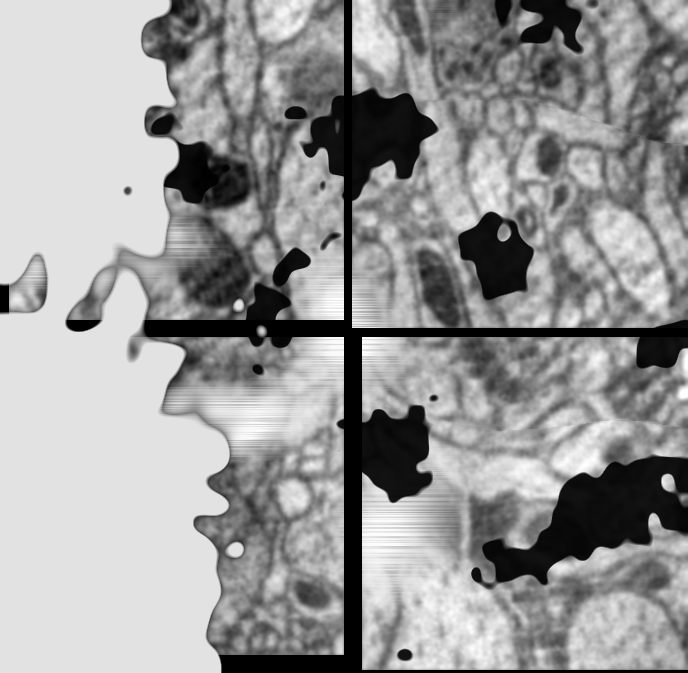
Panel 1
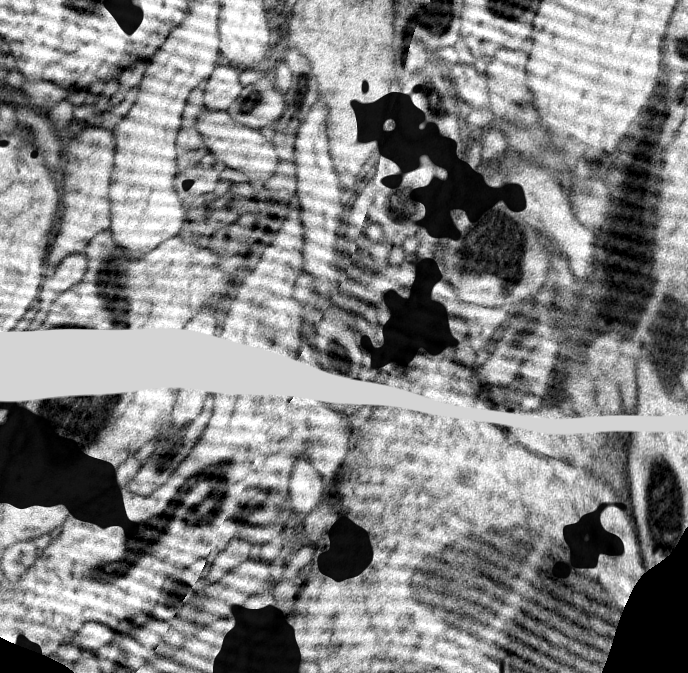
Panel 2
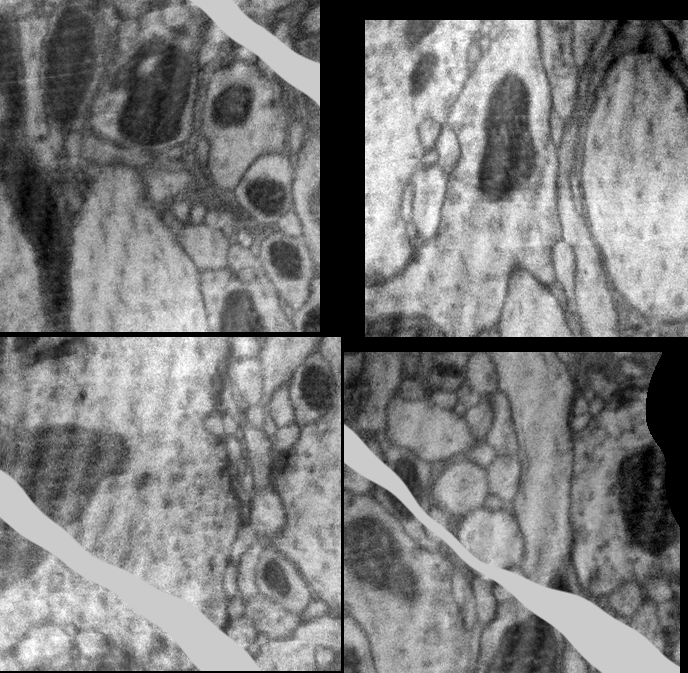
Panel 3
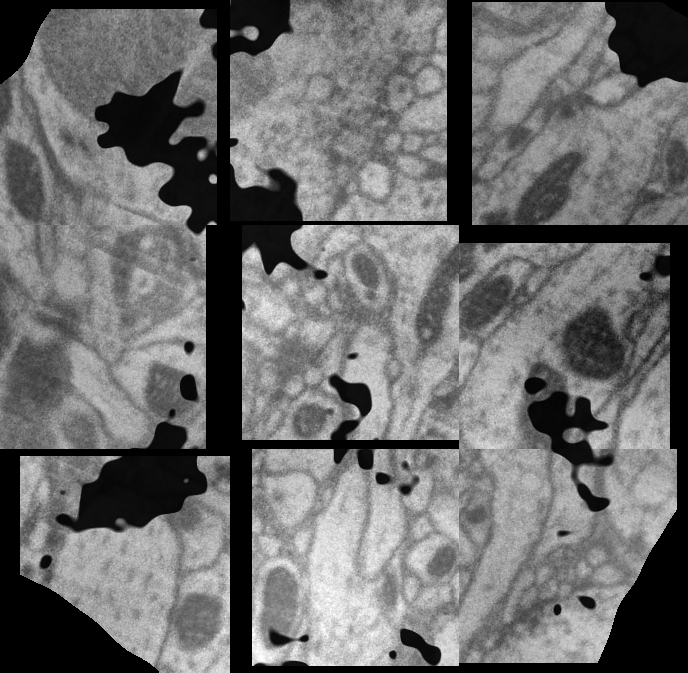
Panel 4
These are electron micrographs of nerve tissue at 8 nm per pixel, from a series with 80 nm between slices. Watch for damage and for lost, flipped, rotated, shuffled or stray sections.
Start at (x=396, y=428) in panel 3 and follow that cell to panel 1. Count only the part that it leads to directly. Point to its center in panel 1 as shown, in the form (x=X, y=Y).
(x=580, y=124)

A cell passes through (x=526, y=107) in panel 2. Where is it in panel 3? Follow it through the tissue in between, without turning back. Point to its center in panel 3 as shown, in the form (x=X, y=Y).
(x=208, y=248)

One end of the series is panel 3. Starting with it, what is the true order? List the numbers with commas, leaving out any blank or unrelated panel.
3, 2, 4, 1

